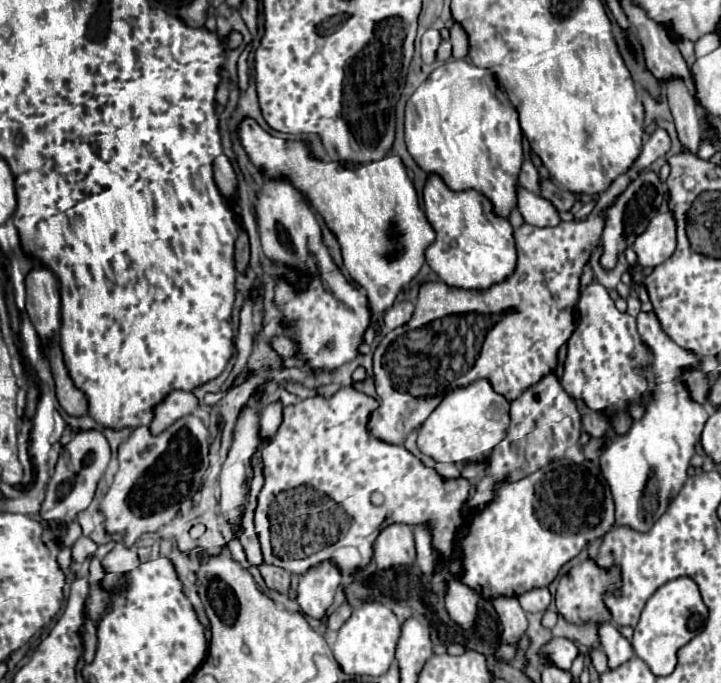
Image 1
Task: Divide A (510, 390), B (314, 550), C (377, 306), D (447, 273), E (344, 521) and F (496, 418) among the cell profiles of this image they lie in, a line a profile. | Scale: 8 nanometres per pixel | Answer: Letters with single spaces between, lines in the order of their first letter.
A
B E
C
D
F

